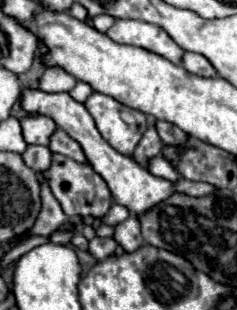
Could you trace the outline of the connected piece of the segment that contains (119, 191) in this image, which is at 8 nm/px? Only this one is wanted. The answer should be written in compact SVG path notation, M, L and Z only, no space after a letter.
M24 88L22 96L20 96L20 104L28 114L44 114L50 116L60 130L64 130L66 134L70 134L82 148L84 154L90 162L90 166L104 178L104 182L108 184L114 202L126 206L130 212L134 214L142 214L146 210L150 210L152 206L156 206L158 202L162 202L164 198L168 198L172 192L186 192L190 196L208 196L212 192L216 192L216 186L206 184L206 182L190 182L180 178L176 184L164 180L164 178L156 178L152 176L148 170L140 168L130 156L124 156L120 152L116 152L98 132L92 116L88 114L88 110L84 108L84 104L76 102L68 92L58 92L58 94L50 94L44 92L40 88Z

